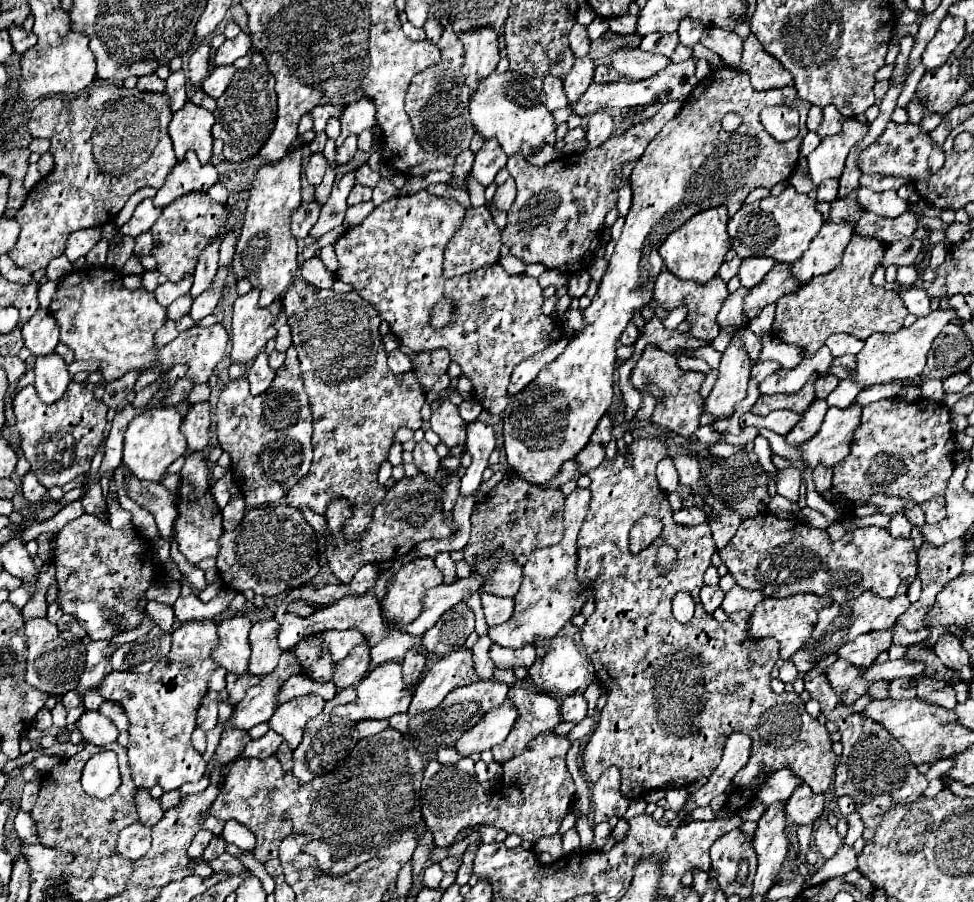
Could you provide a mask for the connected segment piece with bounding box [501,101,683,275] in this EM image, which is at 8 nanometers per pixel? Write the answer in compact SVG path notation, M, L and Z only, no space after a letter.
M669 101L657 115L637 123L623 135L611 137L583 153L565 155L545 167L527 163L521 153L511 155L507 169L517 183L517 199L507 213L507 227L501 231L511 255L527 265L543 263L547 269L557 269L567 275L587 271L593 263L593 251L599 245L601 231L605 229L605 215L617 203L613 179L621 177L621 169L629 159L643 155L651 139L659 135L663 125L671 121L681 107L683 103Z

